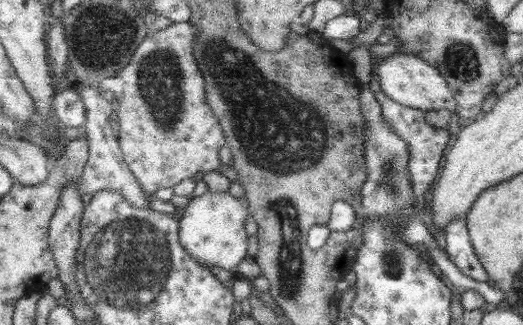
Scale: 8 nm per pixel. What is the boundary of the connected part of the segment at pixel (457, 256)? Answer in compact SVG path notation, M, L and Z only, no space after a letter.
M454 219L444 228L445 251L459 271L474 280L488 282L488 273L474 252L465 219Z

